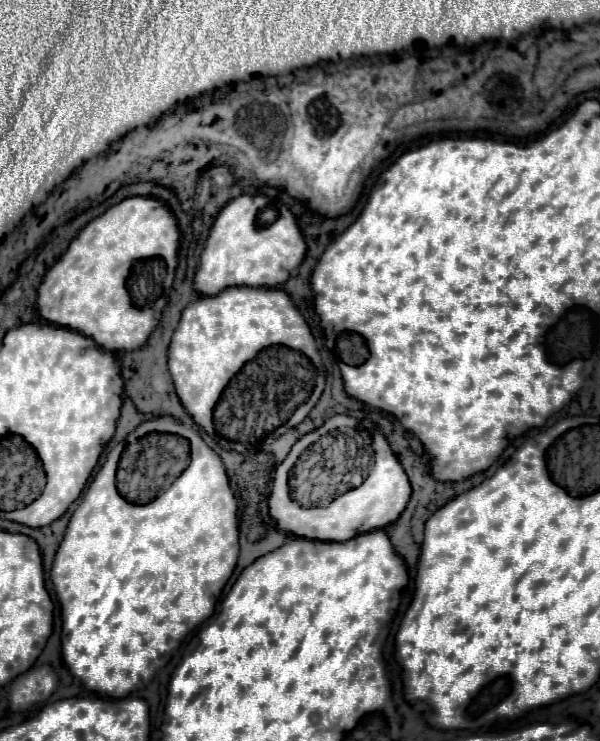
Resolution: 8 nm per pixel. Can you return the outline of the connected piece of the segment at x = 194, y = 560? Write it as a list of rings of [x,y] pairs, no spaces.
[[[170,416],[153,417],[151,420],[142,423],[127,436],[126,441],[133,443],[135,439],[141,438],[150,432],[178,432],[180,436],[186,436],[190,440],[190,448],[192,448],[190,466],[174,480],[174,484],[166,492],[156,496],[152,502],[148,502],[148,504],[132,504],[132,502],[124,500],[120,496],[118,488],[116,488],[116,471],[121,459],[121,453],[126,445],[117,445],[112,448],[108,452],[106,462],[102,464],[102,468],[94,476],[92,484],[88,486],[80,506],[74,510],[74,514],[70,518],[70,524],[66,528],[64,540],[62,540],[58,552],[56,552],[56,558],[54,558],[54,564],[52,564],[52,572],[50,572],[50,578],[54,582],[58,600],[62,604],[62,656],[64,656],[64,662],[70,668],[70,672],[84,682],[84,686],[88,690],[92,690],[96,694],[102,694],[102,696],[110,696],[110,698],[124,698],[128,694],[136,694],[138,688],[148,684],[154,678],[154,674],[162,666],[166,666],[172,650],[180,646],[180,642],[186,638],[186,634],[192,632],[198,624],[202,624],[206,618],[212,616],[214,606],[216,606],[216,602],[218,602],[228,578],[234,572],[234,566],[236,566],[236,560],[238,560],[238,552],[240,552],[240,546],[238,546],[238,520],[236,520],[238,502],[234,498],[234,492],[232,492],[232,486],[230,486],[230,480],[228,480],[228,474],[226,474],[222,458],[200,438],[198,431],[186,426],[186,424],[181,424]]]

